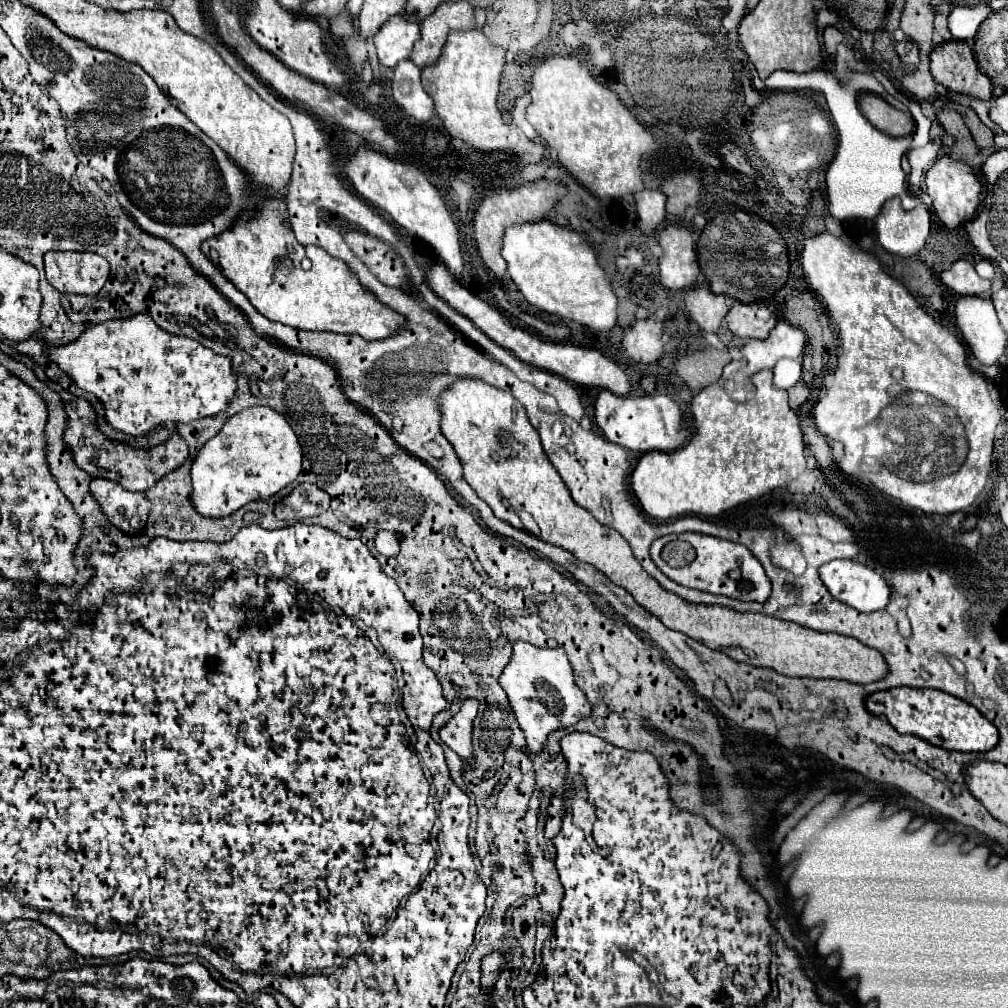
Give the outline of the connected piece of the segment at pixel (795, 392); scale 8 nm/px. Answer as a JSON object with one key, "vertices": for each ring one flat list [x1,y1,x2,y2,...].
{"vertices":[[804,381,798,383,798,385,794,385,794,387,790,389,790,405,796,405,796,409,798,409,804,401,808,401,808,397,810,397,810,389,806,387]]}

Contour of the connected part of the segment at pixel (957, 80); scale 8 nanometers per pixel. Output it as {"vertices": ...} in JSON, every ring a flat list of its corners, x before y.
{"vertices":[[944,41,930,53,930,73,942,87,976,99,992,99,990,79,978,69,966,41]]}

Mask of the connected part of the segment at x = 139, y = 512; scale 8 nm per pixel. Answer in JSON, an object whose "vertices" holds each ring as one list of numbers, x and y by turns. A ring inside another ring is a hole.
{"vertices":[[104,479,90,481,92,497,100,501,100,509,104,509,104,517,124,533,138,533,146,525,146,517,150,513,150,501,144,493,132,493,122,489,120,485]]}

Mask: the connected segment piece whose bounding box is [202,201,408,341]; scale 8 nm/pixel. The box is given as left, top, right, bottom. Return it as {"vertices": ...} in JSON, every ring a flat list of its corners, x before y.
{"vertices":[[272,201,256,215,246,215,242,221,236,221,232,229,222,233,220,237,212,237,202,243,202,251,210,261,214,261,220,271,240,289,248,301,270,321,278,321,296,329,308,331,334,331,334,333,356,333,366,341,386,339,408,327,404,315,396,313,392,307,382,305,374,293,364,289,358,277,348,269,348,265,332,255,328,255,322,247,316,245,300,245,292,231,288,229,286,209,280,201]]}

